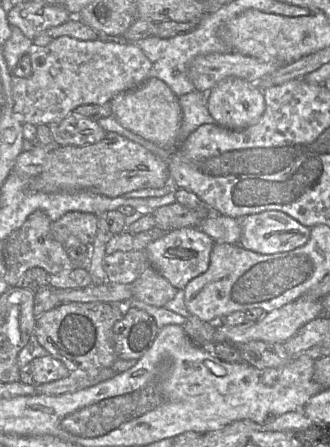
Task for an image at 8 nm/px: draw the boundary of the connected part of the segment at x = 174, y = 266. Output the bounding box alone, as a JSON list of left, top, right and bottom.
[145,227,214,290]

